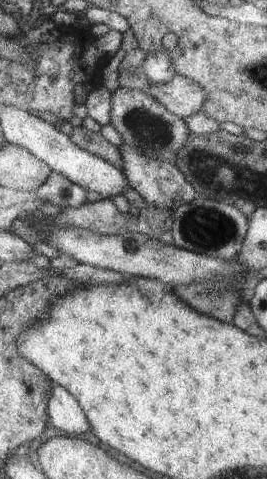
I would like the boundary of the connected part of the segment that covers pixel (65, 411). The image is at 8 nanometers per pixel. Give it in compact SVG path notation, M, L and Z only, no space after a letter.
M50 383L50 397L46 403L48 421L64 433L82 434L91 431L77 401L59 385Z

